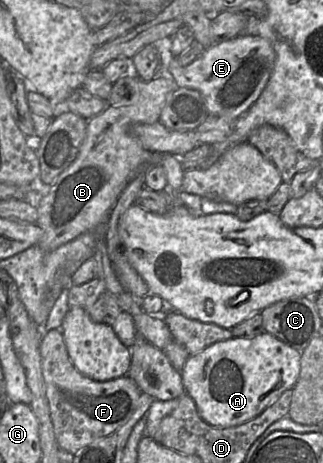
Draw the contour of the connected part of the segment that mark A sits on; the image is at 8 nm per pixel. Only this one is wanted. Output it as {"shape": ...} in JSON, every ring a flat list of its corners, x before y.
{"shape":[[269,333,219,341,191,355,181,377,200,417,216,428,242,425,259,416,280,395,293,389,300,375,301,353]]}

